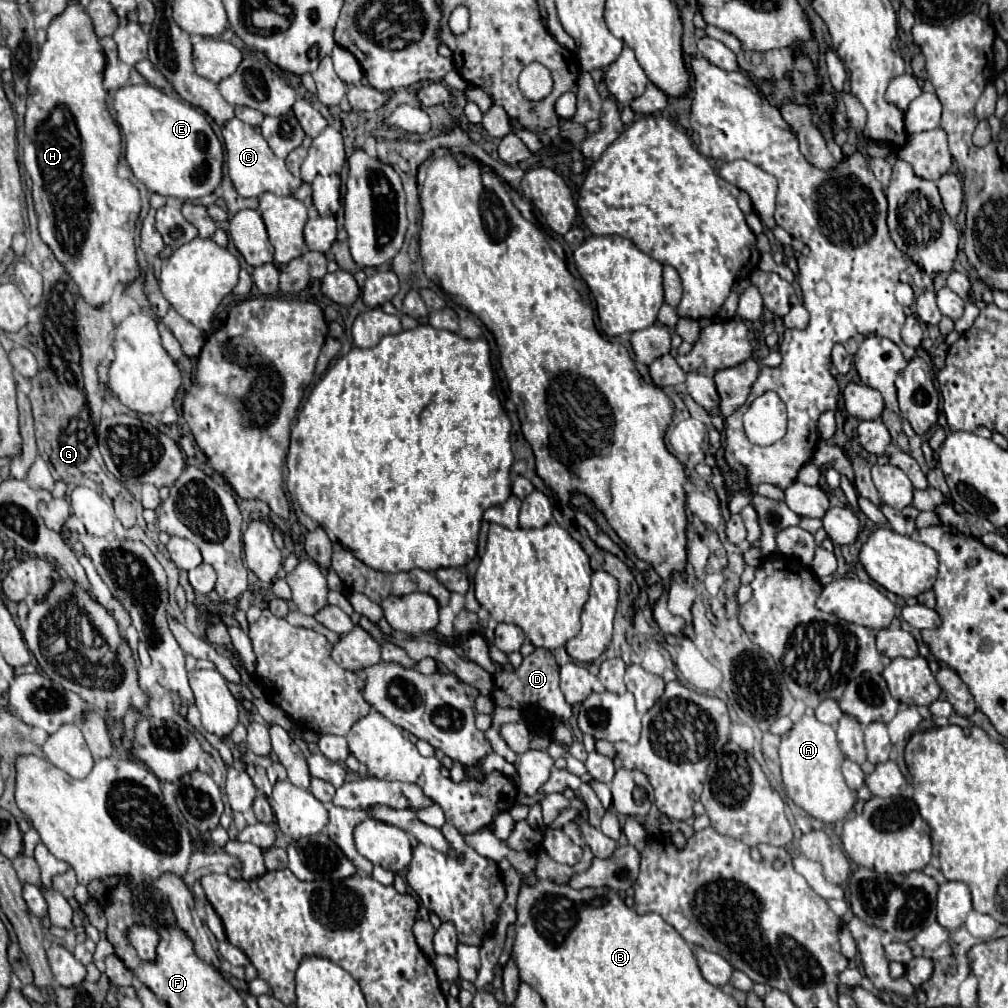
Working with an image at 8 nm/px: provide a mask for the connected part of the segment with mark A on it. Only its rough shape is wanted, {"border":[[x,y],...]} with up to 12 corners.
{"border":[[803,716],[779,744],[785,794],[843,820],[855,794],[837,726]]}

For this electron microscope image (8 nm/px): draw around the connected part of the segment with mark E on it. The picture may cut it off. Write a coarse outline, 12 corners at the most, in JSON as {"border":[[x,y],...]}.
{"border":[[119,88],[125,158],[151,192],[195,200],[223,148],[199,108]]}

